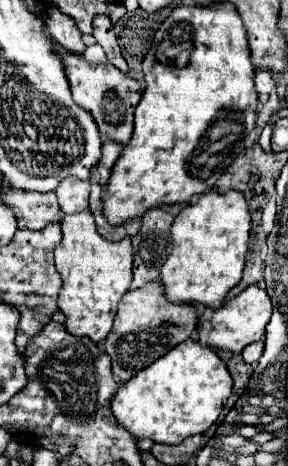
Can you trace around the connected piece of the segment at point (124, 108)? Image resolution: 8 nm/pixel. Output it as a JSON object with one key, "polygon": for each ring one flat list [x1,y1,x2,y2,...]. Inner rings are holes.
{"polygon":[[57,43,55,53,65,67,75,103,79,103,79,107,83,107,85,111,91,111,101,137,117,139,117,143,129,143,133,135,133,111,143,93,141,83,127,77,117,67,111,67,111,63,91,63,83,55,71,55,71,51,63,51,63,47,57,47]]}

